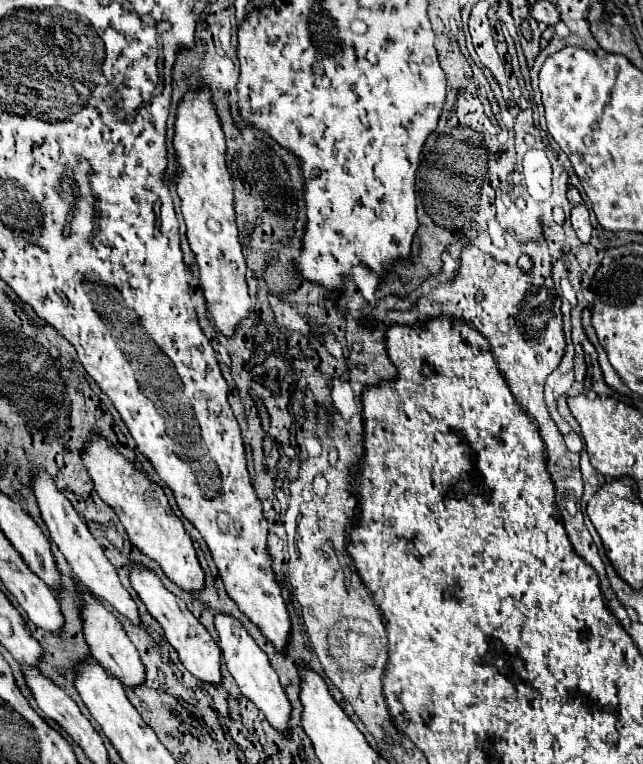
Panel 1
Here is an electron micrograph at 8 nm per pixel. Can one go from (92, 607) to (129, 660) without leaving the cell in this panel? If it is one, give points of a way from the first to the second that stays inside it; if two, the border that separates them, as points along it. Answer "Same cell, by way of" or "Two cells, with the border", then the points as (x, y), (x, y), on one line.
Same cell, by way of (124, 661)

